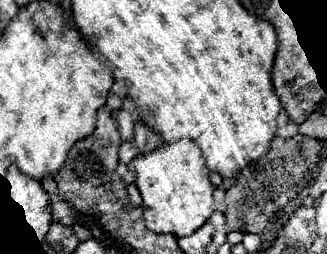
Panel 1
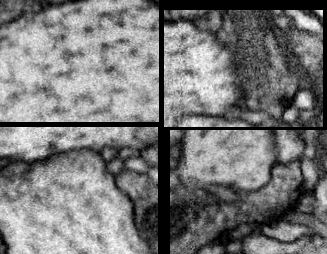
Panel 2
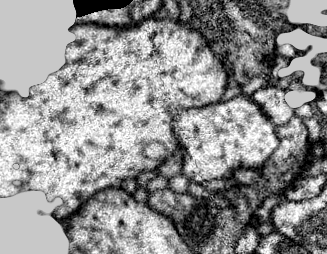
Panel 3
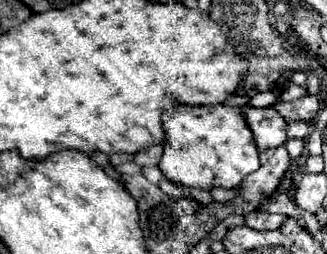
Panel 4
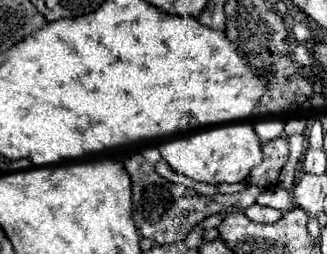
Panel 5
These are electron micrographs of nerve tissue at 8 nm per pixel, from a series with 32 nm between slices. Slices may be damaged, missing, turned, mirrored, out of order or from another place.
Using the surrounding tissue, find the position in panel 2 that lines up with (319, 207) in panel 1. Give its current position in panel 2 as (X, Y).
(294, 22)

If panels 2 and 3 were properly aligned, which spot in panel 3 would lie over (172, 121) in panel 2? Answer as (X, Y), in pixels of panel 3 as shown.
(170, 122)

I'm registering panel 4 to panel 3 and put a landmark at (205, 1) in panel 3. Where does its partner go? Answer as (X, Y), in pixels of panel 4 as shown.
(240, 12)

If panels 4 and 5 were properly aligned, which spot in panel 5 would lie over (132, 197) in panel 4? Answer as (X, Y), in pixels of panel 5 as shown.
(128, 173)

